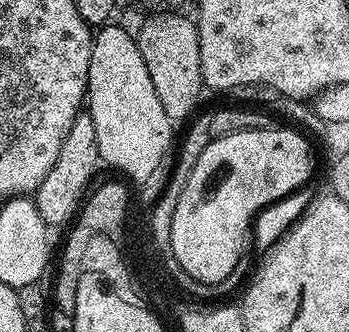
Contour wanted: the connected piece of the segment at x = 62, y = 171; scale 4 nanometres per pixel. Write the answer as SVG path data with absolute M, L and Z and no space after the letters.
M82 111L77 114L75 123L71 123L71 131L67 131L67 139L63 139L63 147L59 147L59 155L55 155L51 171L43 175L43 183L39 183L37 192L31 197L46 225L65 227L74 220L87 190L94 184L93 176L100 161L99 143L95 143L95 123L91 123L89 112Z

